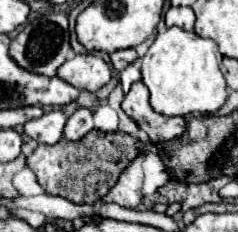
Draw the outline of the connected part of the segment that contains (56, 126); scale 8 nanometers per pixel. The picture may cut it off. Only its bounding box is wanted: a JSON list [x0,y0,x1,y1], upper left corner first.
[24,110,66,144]

